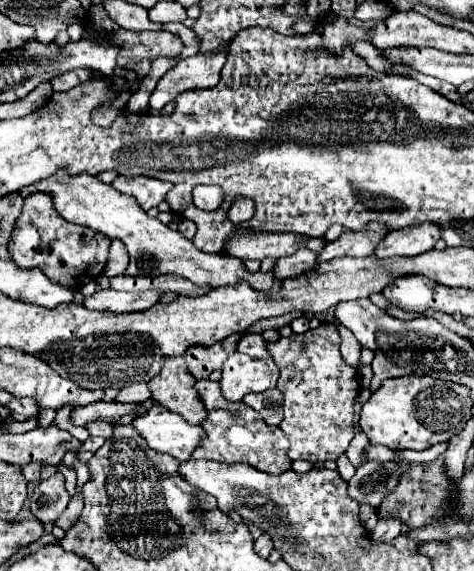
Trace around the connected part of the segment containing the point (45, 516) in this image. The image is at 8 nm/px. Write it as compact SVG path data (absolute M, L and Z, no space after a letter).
M56 472L46 480L38 480L34 486L30 496L30 510L40 522L56 522L56 518L66 510L70 494L66 492L64 482L66 480L62 472Z

